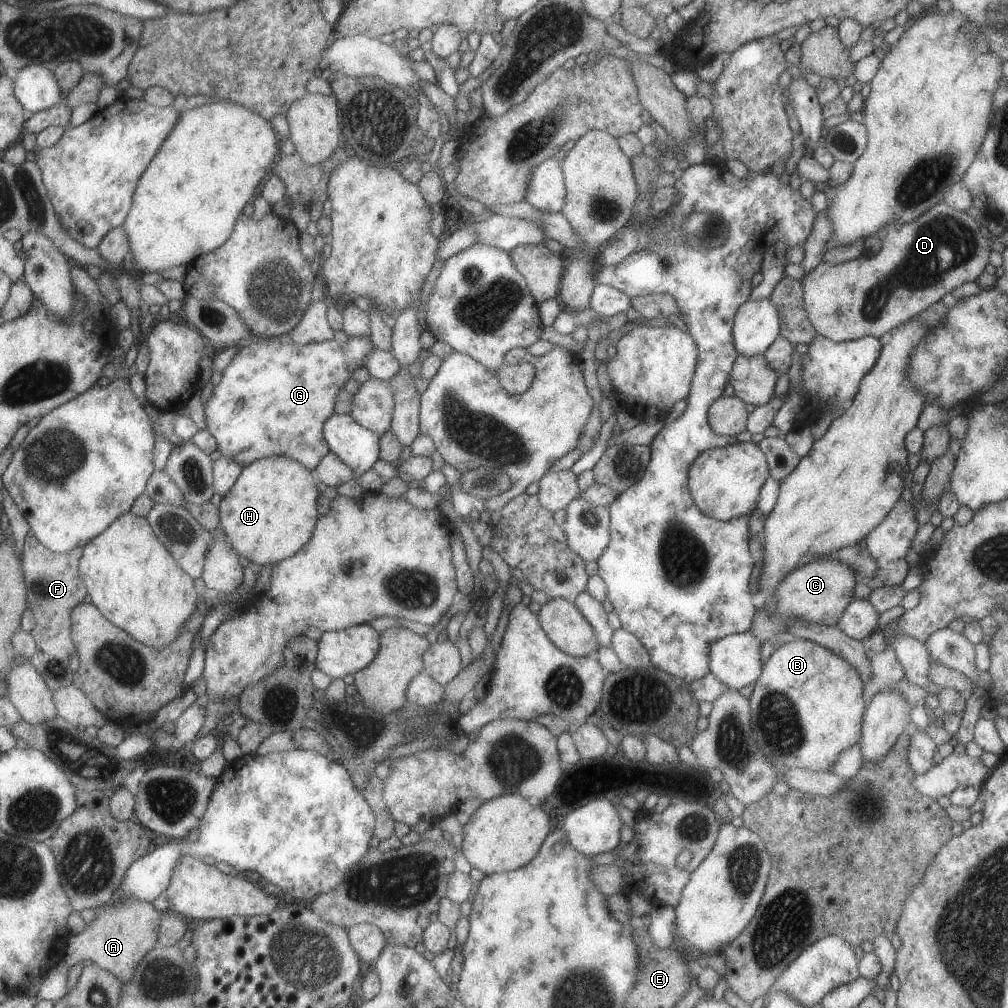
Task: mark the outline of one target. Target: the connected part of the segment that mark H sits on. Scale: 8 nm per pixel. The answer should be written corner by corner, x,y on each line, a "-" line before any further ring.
284,456
263,457
243,468
240,477
218,506
221,529
239,556
261,568
291,558
310,541
319,520
317,508
320,496
319,486
312,474
302,464

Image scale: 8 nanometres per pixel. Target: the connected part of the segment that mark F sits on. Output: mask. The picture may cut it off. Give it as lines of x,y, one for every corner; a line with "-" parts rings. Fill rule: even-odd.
32,530
24,540
22,551
23,576
26,584
26,602
34,614
36,626
32,630
36,642
36,654
30,660
32,666
40,672
50,691
73,685
72,668
69,656
76,652
72,640
72,610
84,603
86,586
80,579
79,561
83,548
78,547
64,553
52,552
45,548

